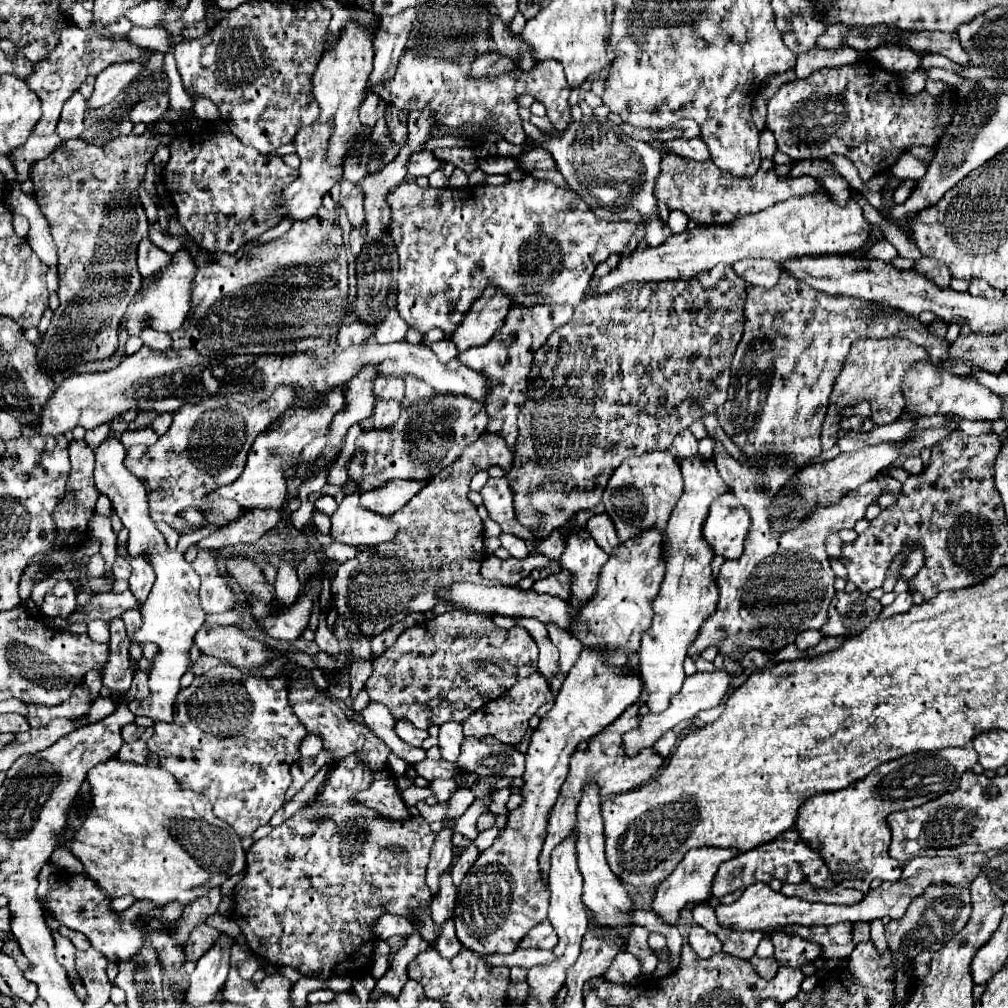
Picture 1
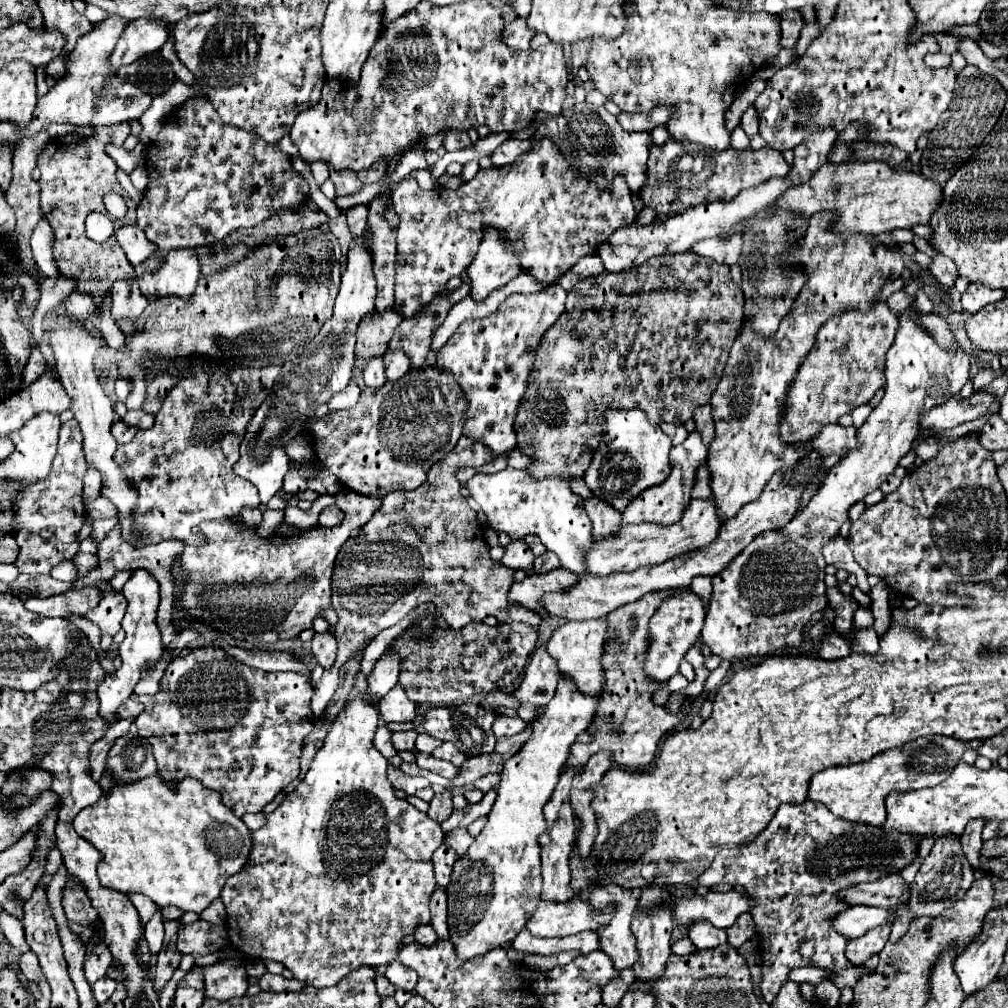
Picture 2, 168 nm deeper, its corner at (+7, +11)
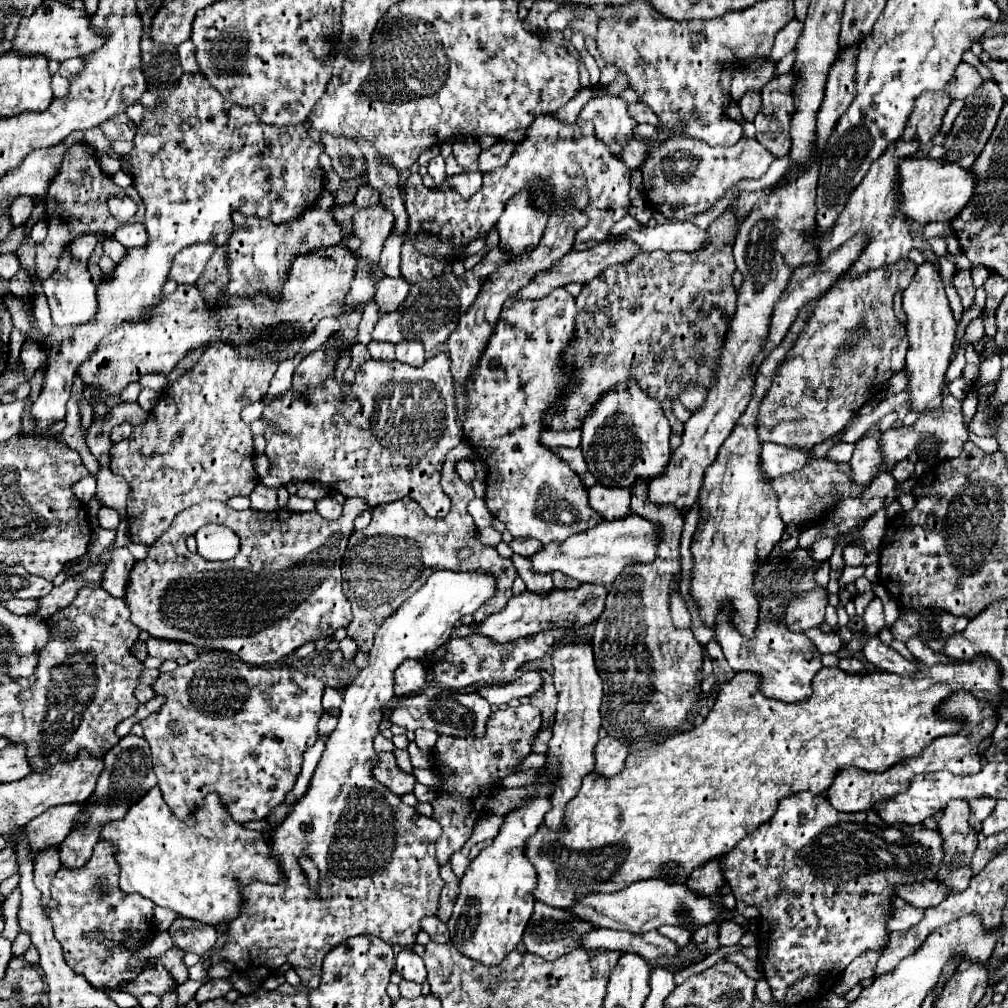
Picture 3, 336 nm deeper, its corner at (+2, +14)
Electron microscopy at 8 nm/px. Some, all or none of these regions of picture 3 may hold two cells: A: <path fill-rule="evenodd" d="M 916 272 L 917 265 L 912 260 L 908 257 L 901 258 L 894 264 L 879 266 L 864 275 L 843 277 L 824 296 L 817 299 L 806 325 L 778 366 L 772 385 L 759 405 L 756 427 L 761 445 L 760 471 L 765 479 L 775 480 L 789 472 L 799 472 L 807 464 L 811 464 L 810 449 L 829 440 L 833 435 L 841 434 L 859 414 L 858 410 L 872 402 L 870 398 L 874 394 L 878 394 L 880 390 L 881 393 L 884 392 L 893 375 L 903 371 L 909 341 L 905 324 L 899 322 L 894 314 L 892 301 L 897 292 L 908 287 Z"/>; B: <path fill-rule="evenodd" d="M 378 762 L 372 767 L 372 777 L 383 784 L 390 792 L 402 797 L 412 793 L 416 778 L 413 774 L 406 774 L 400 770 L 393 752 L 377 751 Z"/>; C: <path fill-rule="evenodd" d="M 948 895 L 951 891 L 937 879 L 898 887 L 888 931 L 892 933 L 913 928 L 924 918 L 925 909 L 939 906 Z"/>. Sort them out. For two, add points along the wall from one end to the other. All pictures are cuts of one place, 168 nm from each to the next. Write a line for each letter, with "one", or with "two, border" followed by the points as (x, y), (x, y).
A: two, border (760, 444), (771, 441), (781, 445), (809, 449)
B: one
C: two, border (897, 897), (905, 899), (913, 906), (925, 908)

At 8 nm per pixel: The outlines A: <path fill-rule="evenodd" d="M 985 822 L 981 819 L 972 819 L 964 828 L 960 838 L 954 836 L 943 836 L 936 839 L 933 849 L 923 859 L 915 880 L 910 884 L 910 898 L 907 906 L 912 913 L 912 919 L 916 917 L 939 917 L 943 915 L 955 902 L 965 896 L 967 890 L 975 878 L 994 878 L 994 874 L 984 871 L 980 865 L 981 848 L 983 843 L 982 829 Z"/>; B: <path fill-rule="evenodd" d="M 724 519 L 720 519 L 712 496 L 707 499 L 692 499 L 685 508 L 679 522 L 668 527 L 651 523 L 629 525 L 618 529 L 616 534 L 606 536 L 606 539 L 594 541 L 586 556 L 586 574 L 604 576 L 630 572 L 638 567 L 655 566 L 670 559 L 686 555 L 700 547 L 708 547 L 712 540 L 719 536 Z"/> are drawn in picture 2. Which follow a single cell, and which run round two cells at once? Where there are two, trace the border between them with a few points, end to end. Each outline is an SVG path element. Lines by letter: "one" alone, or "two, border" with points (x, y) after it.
A: two, border (960, 838), (961, 850), (976, 877)
B: one

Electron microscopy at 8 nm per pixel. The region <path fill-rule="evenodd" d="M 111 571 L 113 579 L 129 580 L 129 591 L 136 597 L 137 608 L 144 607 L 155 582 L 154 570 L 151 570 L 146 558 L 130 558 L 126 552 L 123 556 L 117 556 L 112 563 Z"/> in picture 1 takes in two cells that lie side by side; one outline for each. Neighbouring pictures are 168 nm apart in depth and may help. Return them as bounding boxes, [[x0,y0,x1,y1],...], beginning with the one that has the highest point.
[[123,552,155,609],[111,556,132,579]]

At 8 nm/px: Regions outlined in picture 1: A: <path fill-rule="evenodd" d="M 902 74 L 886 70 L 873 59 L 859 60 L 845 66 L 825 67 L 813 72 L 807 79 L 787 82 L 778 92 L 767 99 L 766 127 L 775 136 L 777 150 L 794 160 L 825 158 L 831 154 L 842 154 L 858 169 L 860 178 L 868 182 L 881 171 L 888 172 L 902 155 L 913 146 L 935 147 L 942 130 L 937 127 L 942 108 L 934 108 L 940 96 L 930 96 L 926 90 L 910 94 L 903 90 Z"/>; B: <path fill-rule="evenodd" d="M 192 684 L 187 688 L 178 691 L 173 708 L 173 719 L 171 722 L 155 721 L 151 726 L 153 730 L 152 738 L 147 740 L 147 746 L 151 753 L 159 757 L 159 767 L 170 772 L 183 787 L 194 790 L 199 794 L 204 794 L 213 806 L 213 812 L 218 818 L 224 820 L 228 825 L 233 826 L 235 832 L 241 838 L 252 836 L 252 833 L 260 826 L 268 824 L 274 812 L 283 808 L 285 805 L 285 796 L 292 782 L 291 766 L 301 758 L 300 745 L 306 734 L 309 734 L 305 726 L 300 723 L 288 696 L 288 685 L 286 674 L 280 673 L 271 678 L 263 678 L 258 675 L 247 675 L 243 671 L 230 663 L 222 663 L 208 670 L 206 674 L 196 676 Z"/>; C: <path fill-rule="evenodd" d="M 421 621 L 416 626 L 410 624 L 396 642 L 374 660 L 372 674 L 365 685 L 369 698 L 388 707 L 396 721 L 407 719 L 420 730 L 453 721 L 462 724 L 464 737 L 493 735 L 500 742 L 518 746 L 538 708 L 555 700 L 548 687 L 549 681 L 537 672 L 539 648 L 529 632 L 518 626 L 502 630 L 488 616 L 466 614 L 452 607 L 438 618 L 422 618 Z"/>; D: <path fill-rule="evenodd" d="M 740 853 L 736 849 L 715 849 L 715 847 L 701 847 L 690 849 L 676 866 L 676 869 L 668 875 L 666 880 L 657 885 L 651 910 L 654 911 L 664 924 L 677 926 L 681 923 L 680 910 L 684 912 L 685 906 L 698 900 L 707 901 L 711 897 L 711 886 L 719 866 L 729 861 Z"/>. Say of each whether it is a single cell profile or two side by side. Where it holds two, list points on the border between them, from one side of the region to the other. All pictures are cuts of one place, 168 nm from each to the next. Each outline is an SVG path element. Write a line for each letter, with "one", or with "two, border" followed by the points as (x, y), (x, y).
A: one
B: one
C: two, border (536, 672), (519, 680), (499, 697), (487, 701), (461, 723)
D: one

